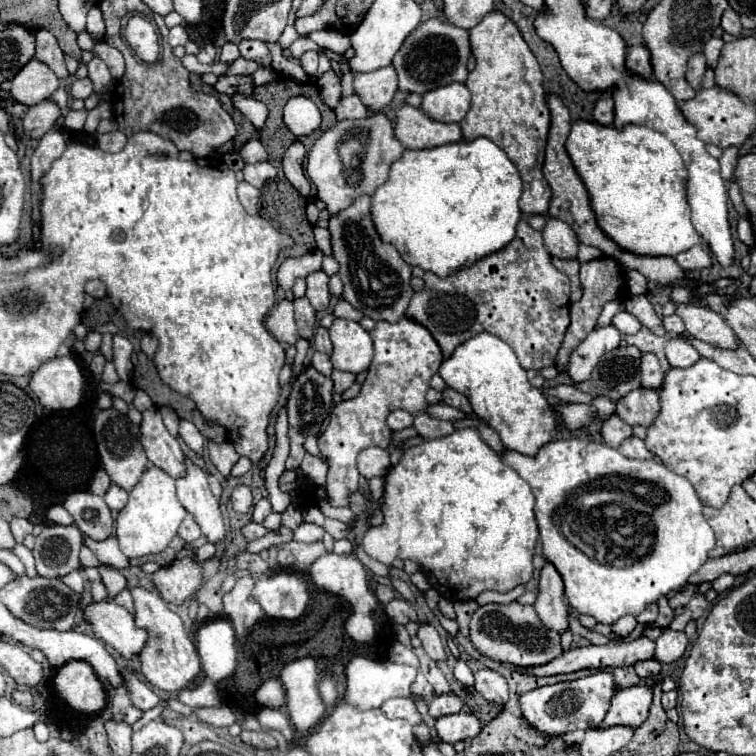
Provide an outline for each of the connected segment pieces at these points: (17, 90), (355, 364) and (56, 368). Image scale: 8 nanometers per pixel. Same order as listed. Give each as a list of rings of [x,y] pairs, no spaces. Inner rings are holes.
[[[32,59],[12,79],[10,95],[14,101],[32,107],[48,99],[58,87],[60,87],[60,81],[54,75],[54,71],[50,71],[50,67],[46,67],[42,61]]]
[[[334,319],[330,327],[334,345],[332,365],[340,371],[360,373],[372,363],[372,339],[360,323],[348,319]]]
[[[54,357],[32,375],[30,389],[48,409],[74,409],[84,393],[84,375],[72,357]]]

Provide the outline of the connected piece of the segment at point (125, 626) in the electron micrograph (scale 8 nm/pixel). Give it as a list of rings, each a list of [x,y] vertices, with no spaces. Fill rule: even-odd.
[[[112,601],[88,605],[84,617],[92,623],[94,633],[124,657],[136,657],[146,643],[146,631],[138,629],[134,617]]]

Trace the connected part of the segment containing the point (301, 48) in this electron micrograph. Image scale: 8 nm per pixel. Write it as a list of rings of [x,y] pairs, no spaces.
[[[298,37],[298,39],[290,45],[290,53],[292,53],[294,59],[300,59],[302,53],[308,51],[308,49],[316,49],[316,45],[314,45],[310,39],[306,39],[306,37]]]

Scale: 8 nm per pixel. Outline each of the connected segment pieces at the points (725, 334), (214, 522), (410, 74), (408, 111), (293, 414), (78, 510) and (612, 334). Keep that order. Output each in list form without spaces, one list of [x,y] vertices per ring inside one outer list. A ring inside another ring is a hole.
[[[678,305],[676,313],[682,317],[686,333],[690,337],[710,343],[712,347],[734,349],[734,351],[740,347],[738,337],[716,311],[700,305]]]
[[[186,457],[186,475],[176,479],[176,491],[180,503],[186,507],[190,515],[194,515],[202,533],[210,543],[218,543],[224,539],[224,519],[220,513],[220,505],[214,499],[204,471]]]
[[[428,19],[420,23],[416,31],[410,33],[410,37],[402,43],[400,51],[392,59],[392,65],[398,73],[398,91],[402,93],[420,93],[450,85],[450,83],[464,83],[468,77],[468,63],[470,57],[470,43],[468,43],[468,31],[454,27],[448,21],[440,19]]]
[[[402,105],[396,111],[394,135],[406,149],[428,149],[442,143],[462,141],[462,131],[458,123],[446,125],[434,121],[422,109],[416,109],[412,105]]]
[[[312,365],[306,367],[292,383],[292,393],[288,399],[288,437],[290,437],[290,455],[286,459],[286,469],[298,469],[306,449],[304,441],[308,435],[318,437],[322,433],[322,427],[332,411],[332,395],[334,395],[334,383],[330,377],[318,373]]]
[[[82,491],[82,493],[72,493],[66,497],[64,507],[72,513],[76,527],[96,539],[96,541],[104,541],[112,535],[114,529],[114,519],[112,519],[112,511],[108,509],[108,505],[104,503],[102,497]]]
[[[614,325],[594,329],[570,355],[568,373],[574,379],[574,383],[588,381],[590,373],[596,367],[596,363],[600,361],[600,357],[604,353],[612,351],[614,347],[618,347],[620,339],[622,339],[622,333]]]

